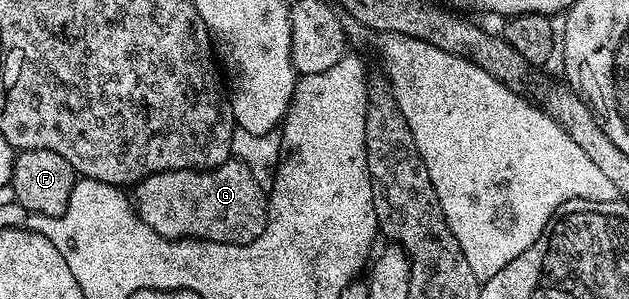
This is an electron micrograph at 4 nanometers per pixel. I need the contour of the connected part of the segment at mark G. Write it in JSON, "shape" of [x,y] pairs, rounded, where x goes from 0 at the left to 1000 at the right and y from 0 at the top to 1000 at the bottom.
{"shape":[[[364,532],[339,565],[246,579],[231,592],[221,632],[229,742],[270,806],[316,799],[394,819],[417,786],[426,742],[428,649],[404,599],[394,548],[380,532]]]}

